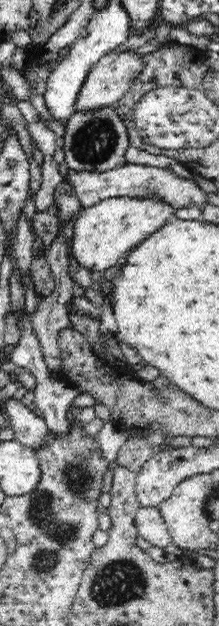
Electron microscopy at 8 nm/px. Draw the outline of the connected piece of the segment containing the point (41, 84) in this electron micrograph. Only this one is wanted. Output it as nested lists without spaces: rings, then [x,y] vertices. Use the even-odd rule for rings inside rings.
[[[31,42],[25,48],[29,48],[29,52],[31,53],[30,58],[27,58],[27,63],[22,73],[35,94],[44,97],[46,86],[48,86],[48,76],[54,70],[56,62],[42,61],[44,44],[36,45],[36,43]]]

